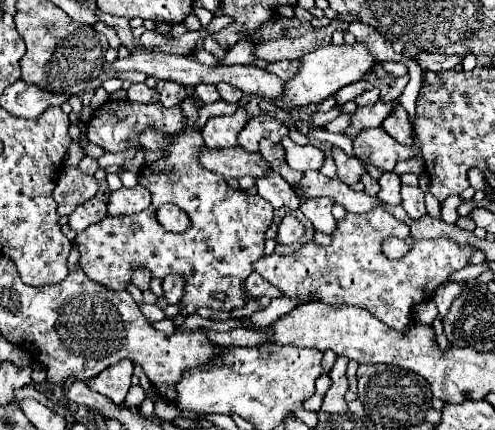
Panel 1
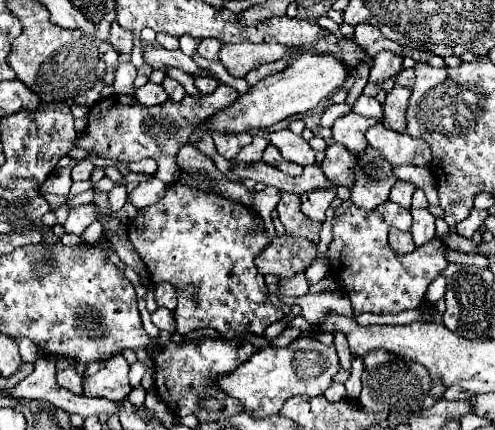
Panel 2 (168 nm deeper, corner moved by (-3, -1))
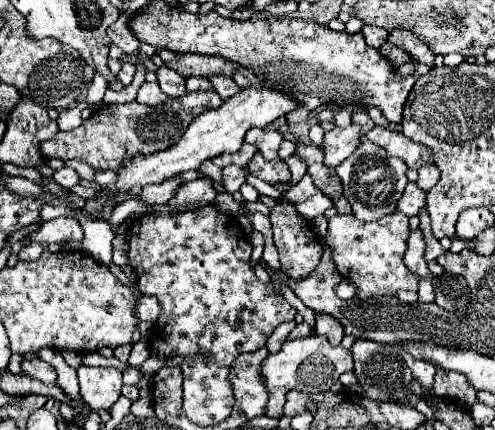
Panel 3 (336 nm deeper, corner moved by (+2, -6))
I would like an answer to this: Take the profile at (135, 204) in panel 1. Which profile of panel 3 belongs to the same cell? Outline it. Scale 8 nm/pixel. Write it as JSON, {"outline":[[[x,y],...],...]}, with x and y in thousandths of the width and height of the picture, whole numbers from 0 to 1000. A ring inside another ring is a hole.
{"outline":[[[337,416],[321,430],[297,430],[281,449],[281,467],[297,472],[297,477],[333,477],[333,472],[341,472],[345,458],[354,458],[362,430],[366,430],[362,416]]]}

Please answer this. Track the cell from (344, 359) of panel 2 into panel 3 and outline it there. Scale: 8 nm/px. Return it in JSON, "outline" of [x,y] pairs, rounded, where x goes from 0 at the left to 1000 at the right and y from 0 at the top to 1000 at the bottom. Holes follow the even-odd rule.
{"outline":[[[657,728],[640,733],[636,779],[653,779],[653,784],[661,784],[661,793],[665,793],[669,802],[685,802],[685,798],[689,798],[689,788],[697,784],[689,751],[685,751],[677,737],[657,733]]]}

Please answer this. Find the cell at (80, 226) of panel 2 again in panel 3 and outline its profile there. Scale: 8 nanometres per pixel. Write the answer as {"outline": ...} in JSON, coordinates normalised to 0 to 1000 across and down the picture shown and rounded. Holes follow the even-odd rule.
{"outline":[[[119,505],[107,514],[91,514],[79,537],[63,542],[63,551],[46,556],[46,570],[59,570],[63,560],[75,565],[131,565],[131,560],[164,560],[168,556],[168,528],[147,505]]]}

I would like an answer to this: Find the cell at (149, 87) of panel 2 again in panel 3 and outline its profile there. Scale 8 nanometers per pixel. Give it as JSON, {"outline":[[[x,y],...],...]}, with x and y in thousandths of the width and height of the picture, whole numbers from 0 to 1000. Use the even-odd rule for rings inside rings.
{"outline":[[[293,188],[293,193],[281,202],[277,240],[317,249],[317,244],[325,244],[333,230],[337,230],[337,221],[321,207],[321,198],[317,198],[317,193],[297,193],[297,188]]]}

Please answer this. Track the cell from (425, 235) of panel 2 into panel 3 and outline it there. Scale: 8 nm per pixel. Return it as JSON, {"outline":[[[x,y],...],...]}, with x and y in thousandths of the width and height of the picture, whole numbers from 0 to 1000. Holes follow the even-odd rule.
{"outline":[[[838,533],[826,542],[826,560],[822,560],[822,584],[818,584],[818,612],[822,621],[846,640],[846,644],[875,644],[871,630],[863,626],[863,607],[859,607],[859,556],[855,556],[855,537]]]}

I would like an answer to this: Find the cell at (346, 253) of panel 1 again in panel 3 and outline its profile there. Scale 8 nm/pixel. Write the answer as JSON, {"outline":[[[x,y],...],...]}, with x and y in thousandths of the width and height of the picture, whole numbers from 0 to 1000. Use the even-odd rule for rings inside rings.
{"outline":[[[810,491],[778,500],[749,519],[733,519],[705,495],[665,509],[665,533],[655,558],[665,574],[673,574],[673,607],[685,635],[721,667],[717,695],[737,700],[766,686],[798,691],[810,672],[842,681],[842,640],[830,640],[830,630],[822,630],[822,616],[814,612],[822,547],[826,519],[822,500],[814,500]]]}

